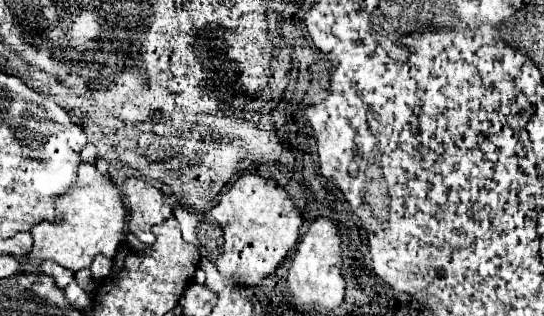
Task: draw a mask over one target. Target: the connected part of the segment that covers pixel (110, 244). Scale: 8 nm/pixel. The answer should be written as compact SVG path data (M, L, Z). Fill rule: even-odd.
M80 164L78 168L78 180L74 184L72 190L68 190L66 194L54 198L54 208L56 208L56 220L54 222L42 222L38 226L34 226L30 230L30 234L34 236L34 248L28 254L28 260L32 266L40 266L40 260L54 260L58 264L62 264L64 268L78 272L80 268L88 268L92 264L92 260L98 254L104 254L106 258L114 258L114 254L118 252L118 248L126 246L126 204L122 200L120 190L116 188L116 184L110 180L110 176L106 172L100 172L96 168L96 164Z

